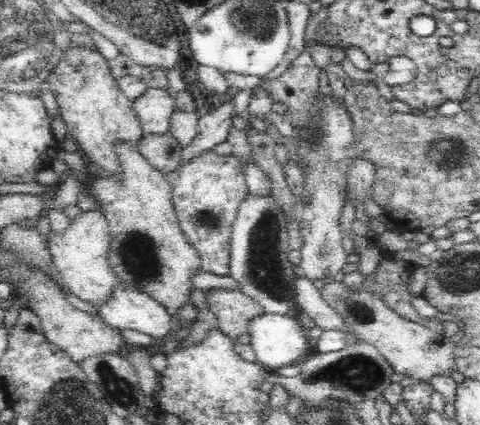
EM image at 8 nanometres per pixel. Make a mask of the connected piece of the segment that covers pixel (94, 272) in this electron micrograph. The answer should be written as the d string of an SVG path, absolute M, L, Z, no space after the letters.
M100 210L83 211L79 218L71 219L71 226L67 230L63 230L61 234L55 234L53 231L49 236L49 250L51 250L53 264L70 292L85 302L100 305L111 296L113 286L118 280L108 259L112 239L108 220Z

